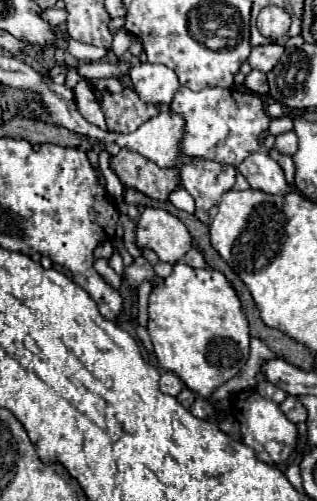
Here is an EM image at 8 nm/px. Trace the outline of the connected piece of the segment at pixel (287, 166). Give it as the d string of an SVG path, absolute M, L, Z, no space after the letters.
M275 148L273 150L269 150L269 156L283 168L283 172L285 172L285 178L287 178L287 182L293 186L293 174L295 174L295 166L293 166L293 160L287 156L287 154L281 154L281 152L277 152Z

